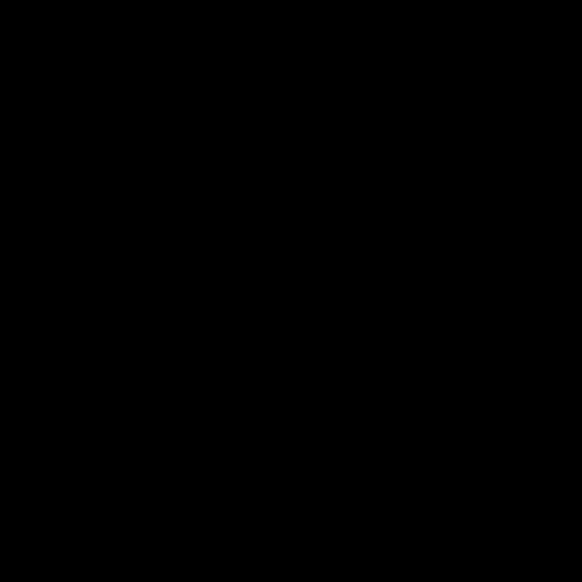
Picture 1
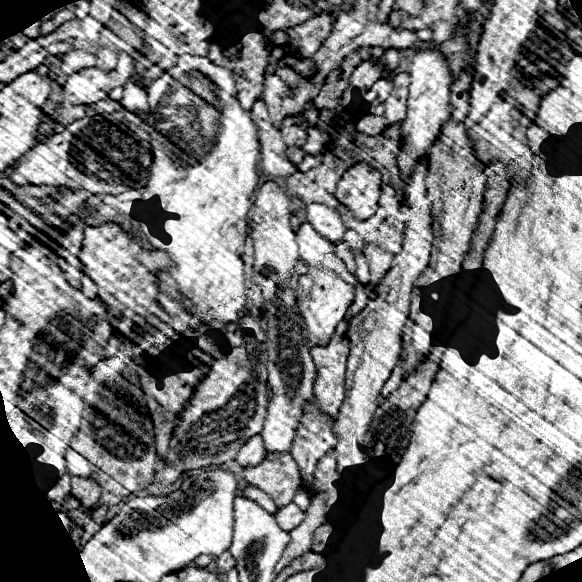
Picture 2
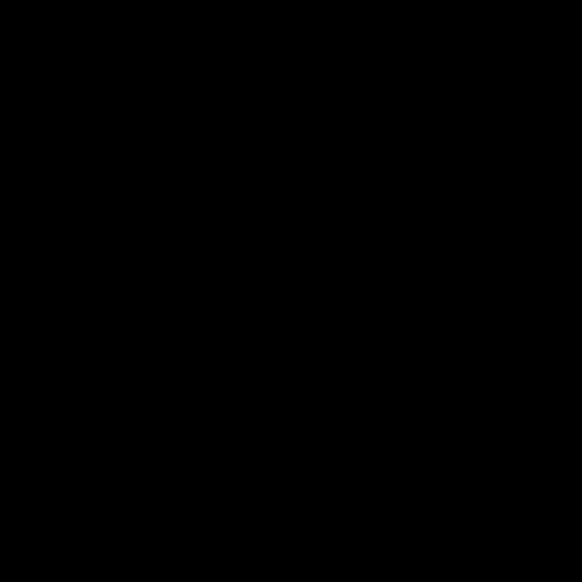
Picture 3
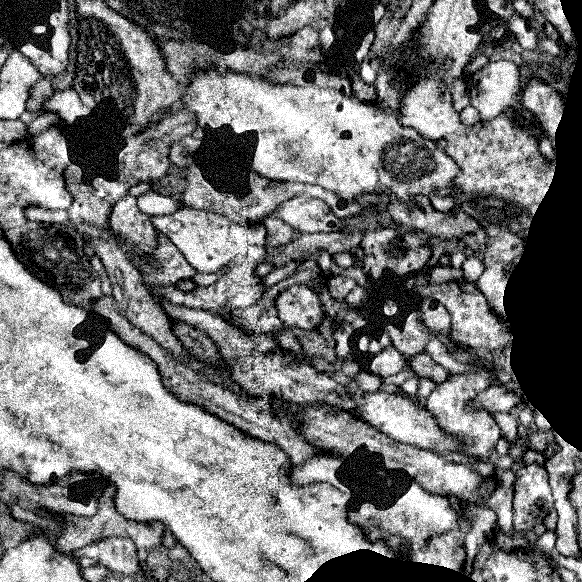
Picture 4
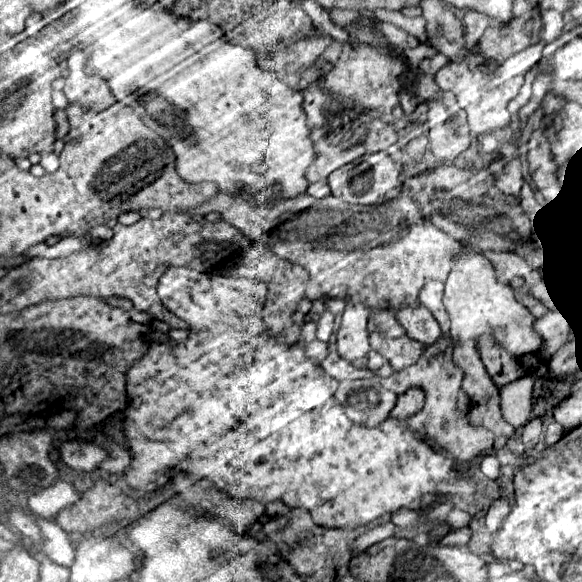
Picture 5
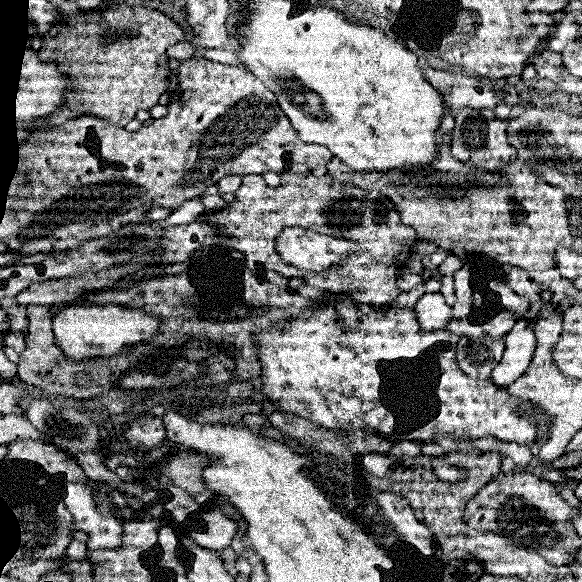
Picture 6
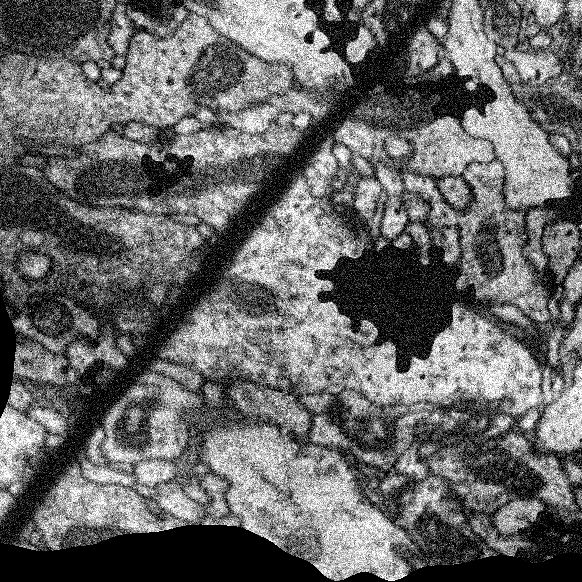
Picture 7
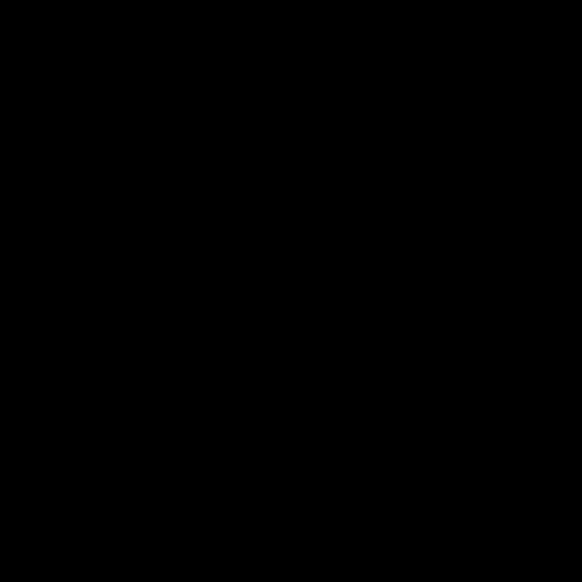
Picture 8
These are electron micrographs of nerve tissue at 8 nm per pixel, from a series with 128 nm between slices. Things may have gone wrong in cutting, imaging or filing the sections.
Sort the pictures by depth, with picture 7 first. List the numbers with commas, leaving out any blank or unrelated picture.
7, 5, 6, 4, 2

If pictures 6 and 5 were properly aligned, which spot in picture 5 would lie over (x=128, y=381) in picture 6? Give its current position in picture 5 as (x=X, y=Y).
(x=14, y=423)

